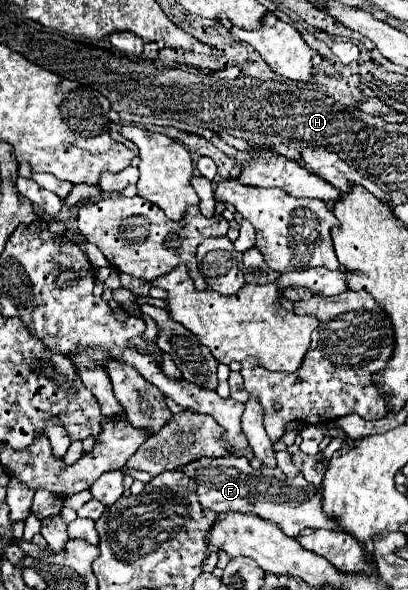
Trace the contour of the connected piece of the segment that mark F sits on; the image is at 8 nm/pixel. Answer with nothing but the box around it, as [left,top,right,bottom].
[181,458,337,538]

